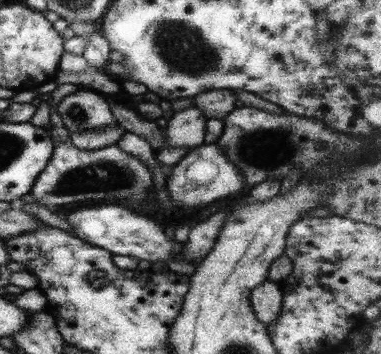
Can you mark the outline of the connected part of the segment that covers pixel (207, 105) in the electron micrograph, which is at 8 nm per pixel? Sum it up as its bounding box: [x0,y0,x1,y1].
[192,90,238,120]

